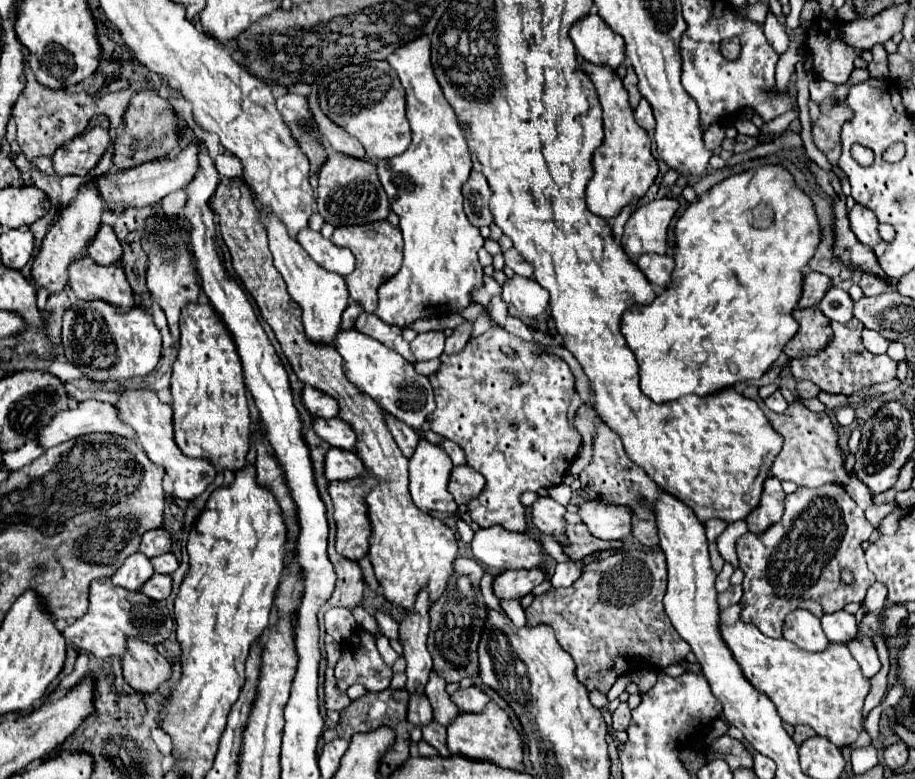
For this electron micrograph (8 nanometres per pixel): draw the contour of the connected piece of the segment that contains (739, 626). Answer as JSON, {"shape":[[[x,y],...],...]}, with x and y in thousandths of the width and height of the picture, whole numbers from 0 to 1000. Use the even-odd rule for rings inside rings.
{"shape":[[[787,798],[787,814],[807,850],[813,870],[848,906],[855,927],[859,929],[890,929],[890,914],[905,914],[905,950],[920,960],[933,955],[942,937],[942,906],[951,886],[951,873],[942,868],[940,852],[931,845],[927,829],[907,827],[898,837],[881,837],[866,824],[835,816],[820,798],[802,798],[798,804]]]}

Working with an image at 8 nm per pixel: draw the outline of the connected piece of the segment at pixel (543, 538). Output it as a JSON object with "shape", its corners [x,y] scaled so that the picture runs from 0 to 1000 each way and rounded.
{"shape":[[[590,684],[590,694],[597,707],[608,721],[621,721],[624,719],[615,710],[614,702],[603,689]]]}

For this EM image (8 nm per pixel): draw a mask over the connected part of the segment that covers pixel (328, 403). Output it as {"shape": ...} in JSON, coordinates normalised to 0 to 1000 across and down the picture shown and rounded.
{"shape":[[[332,496],[330,516],[343,537],[367,537],[369,534],[369,516],[365,516],[365,511],[361,511],[358,506],[343,501],[341,496]]]}

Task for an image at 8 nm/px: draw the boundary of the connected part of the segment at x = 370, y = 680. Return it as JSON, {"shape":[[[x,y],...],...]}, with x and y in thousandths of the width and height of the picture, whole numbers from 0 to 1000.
{"shape":[[[389,806],[374,827],[374,842],[365,858],[367,881],[378,888],[385,878],[396,878],[404,888],[415,888],[426,881],[428,860],[417,850],[411,834],[411,814]]]}

